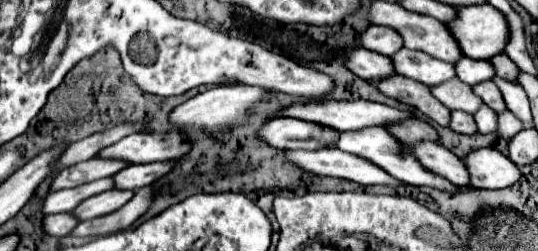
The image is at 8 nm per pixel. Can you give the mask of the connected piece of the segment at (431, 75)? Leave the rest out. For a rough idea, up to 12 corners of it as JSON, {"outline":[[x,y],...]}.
{"outline":[[421,51],[391,57],[397,75],[429,87],[455,77],[453,63]]}

